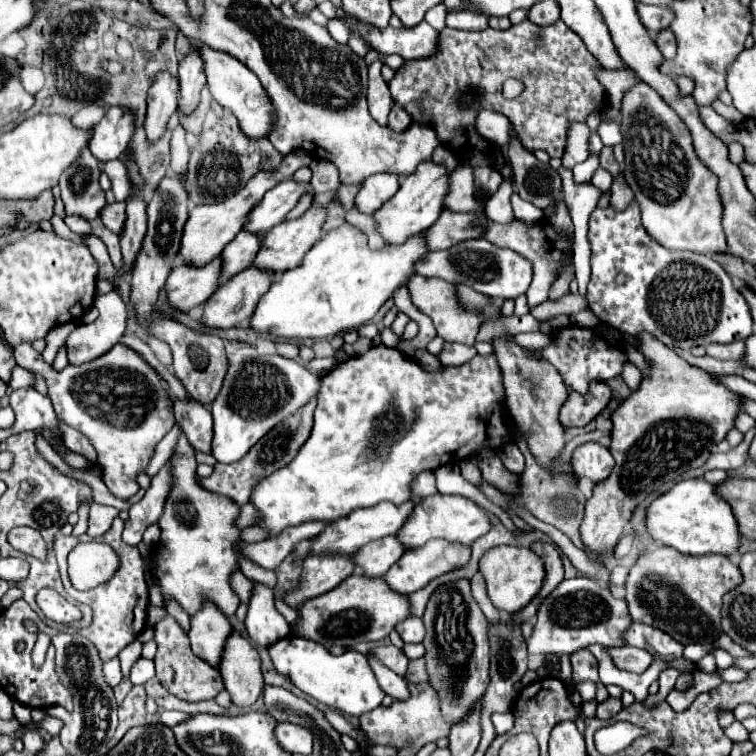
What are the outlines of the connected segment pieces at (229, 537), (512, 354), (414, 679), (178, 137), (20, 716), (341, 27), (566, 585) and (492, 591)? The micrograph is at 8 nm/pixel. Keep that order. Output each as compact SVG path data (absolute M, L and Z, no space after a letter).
M181 435L175 443L175 449L169 457L171 467L171 491L165 499L163 515L157 525L161 529L161 539L157 543L157 563L159 563L159 583L163 597L177 599L181 607L193 615L197 607L201 607L203 599L211 599L221 607L227 617L233 617L239 607L239 597L231 589L229 579L235 571L241 569L239 555L247 557L255 565L263 569L277 569L277 565L291 553L293 545L301 539L309 539L319 535L331 521L305 521L295 527L289 527L275 535L273 539L265 539L259 543L247 543L241 539L241 529L237 527L239 505L229 497L209 493L203 489L195 475L195 449L187 443L185 435Z
M511 337L493 339L493 351L501 363L503 379L505 379L505 395L507 395L507 409L517 427L517 433L527 441L527 447L535 461L547 469L549 473L573 473L571 463L561 463L559 455L565 447L565 429L559 421L559 409L567 399L567 387L561 383L555 367L541 361L531 359L527 349L513 343Z
M423 657L409 662L404 678L407 683L422 683L428 681L429 677L427 673L425 673L425 663L423 663Z
M179 125L173 131L171 139L171 173L187 177L187 161L189 161L189 145L185 141L185 129Z
M15 701L13 711L15 718L23 727L27 726L31 722L31 707L27 707L27 705L23 705L18 701Z
M329 19L327 29L329 29L331 37L333 37L337 43L347 43L347 41L349 41L349 37L351 37L351 31L349 31L349 27L347 27L343 21Z
M575 577L557 585L539 605L537 623L527 639L529 655L571 655L593 643L603 647L623 647L621 635L629 627L629 611L625 599L613 597L607 587L599 587L593 579Z
M515 545L493 547L479 561L479 571L485 577L487 593L493 601L493 605L499 611L507 611L507 613L517 613L525 605L529 605L539 595L539 591L545 583L543 559L539 555L535 555L529 547L515 547Z

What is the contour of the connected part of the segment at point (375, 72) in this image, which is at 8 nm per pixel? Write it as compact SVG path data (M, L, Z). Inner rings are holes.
M380 60L373 61L371 67L369 67L369 91L367 91L367 101L369 101L369 111L371 111L371 117L387 127L387 115L391 111L391 105L393 105L393 99L391 99L391 93L389 93L389 87L387 83L383 81L381 76L381 68L383 63Z

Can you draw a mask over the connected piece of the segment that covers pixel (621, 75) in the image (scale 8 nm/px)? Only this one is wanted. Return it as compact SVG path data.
M599 69L595 71L595 77L599 83L605 85L605 93L607 93L607 105L613 109L621 109L621 99L625 95L625 91L629 91L629 87L633 87L640 78L627 71L607 71L607 69Z

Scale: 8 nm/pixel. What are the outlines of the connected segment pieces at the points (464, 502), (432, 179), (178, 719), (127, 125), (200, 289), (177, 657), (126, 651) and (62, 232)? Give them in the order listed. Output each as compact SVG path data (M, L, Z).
M435 493L431 497L425 497L419 505L417 511L411 515L409 523L405 523L405 527L401 527L399 539L407 549L415 549L425 545L429 539L449 539L449 541L457 541L457 543L465 543L471 545L475 539L483 537L487 531L491 529L491 521L489 515L471 499L461 497L461 495L441 495Z
M423 161L411 175L407 175L401 181L401 187L395 193L395 197L373 215L377 221L377 231L387 243L403 243L403 239L409 239L409 235L419 235L427 231L445 209L443 201L447 193L449 193L449 171L439 163Z
M171 710L162 712L158 717L158 722L172 728L189 718L191 718L191 714L189 713Z
M111 107L105 117L93 127L91 153L101 161L119 159L119 155L129 147L135 133L135 113L127 107Z
M217 257L203 267L193 267L187 263L177 265L173 275L167 279L169 303L181 311L203 305L219 287L221 261L223 259Z
M167 615L165 619L161 619L155 627L159 627L159 639L165 641L165 645L157 647L157 655L155 655L155 667L157 667L157 679L159 679L159 683L171 695L175 695L179 699L185 699L185 701L213 699L223 689L223 679L221 679L219 669L213 667L213 665L209 665L207 661L201 661L197 655L193 655L187 633L181 629L181 625L171 615Z
M138 639L131 644L129 647L125 647L118 655L124 677L129 677L132 665L142 653L143 645Z
M54 215L50 221L52 223L54 233L59 237L74 241L76 243L85 243L85 241L83 241L83 237L81 237L81 235L79 234L72 232L67 227L64 220L61 219L61 217Z

